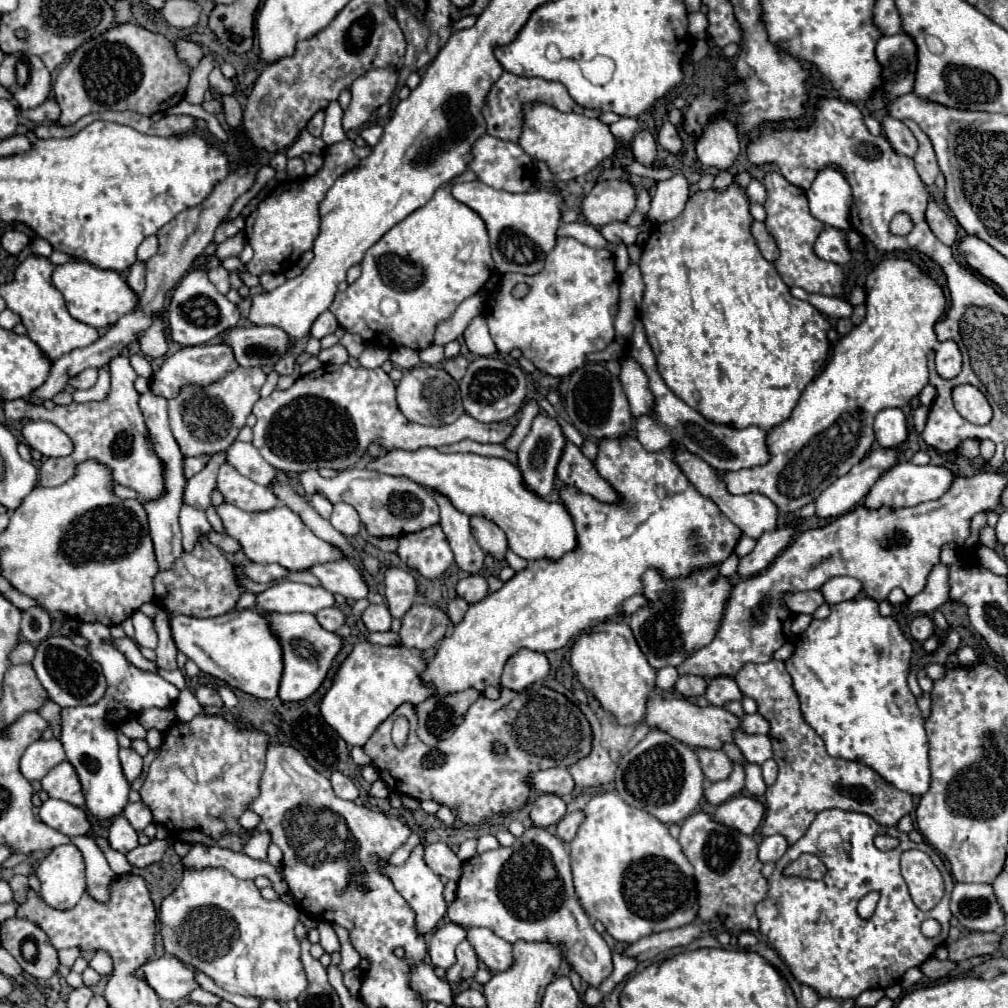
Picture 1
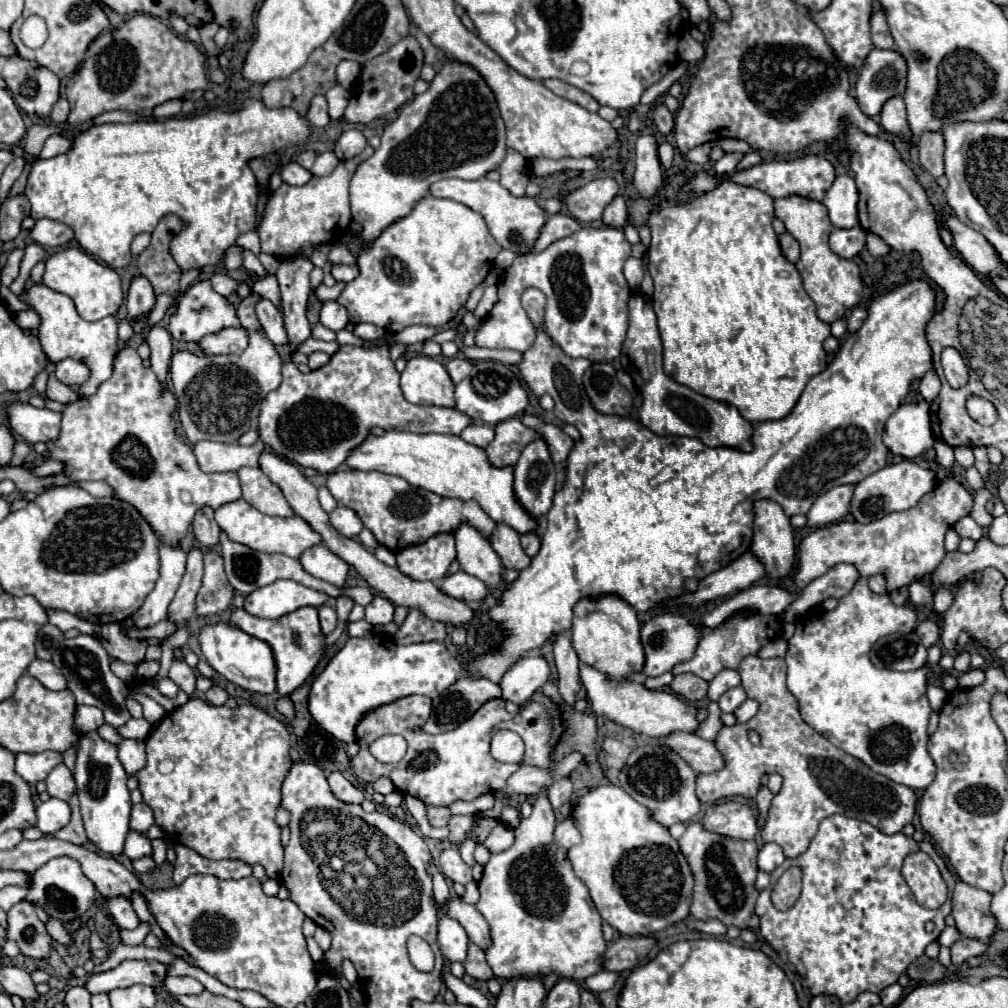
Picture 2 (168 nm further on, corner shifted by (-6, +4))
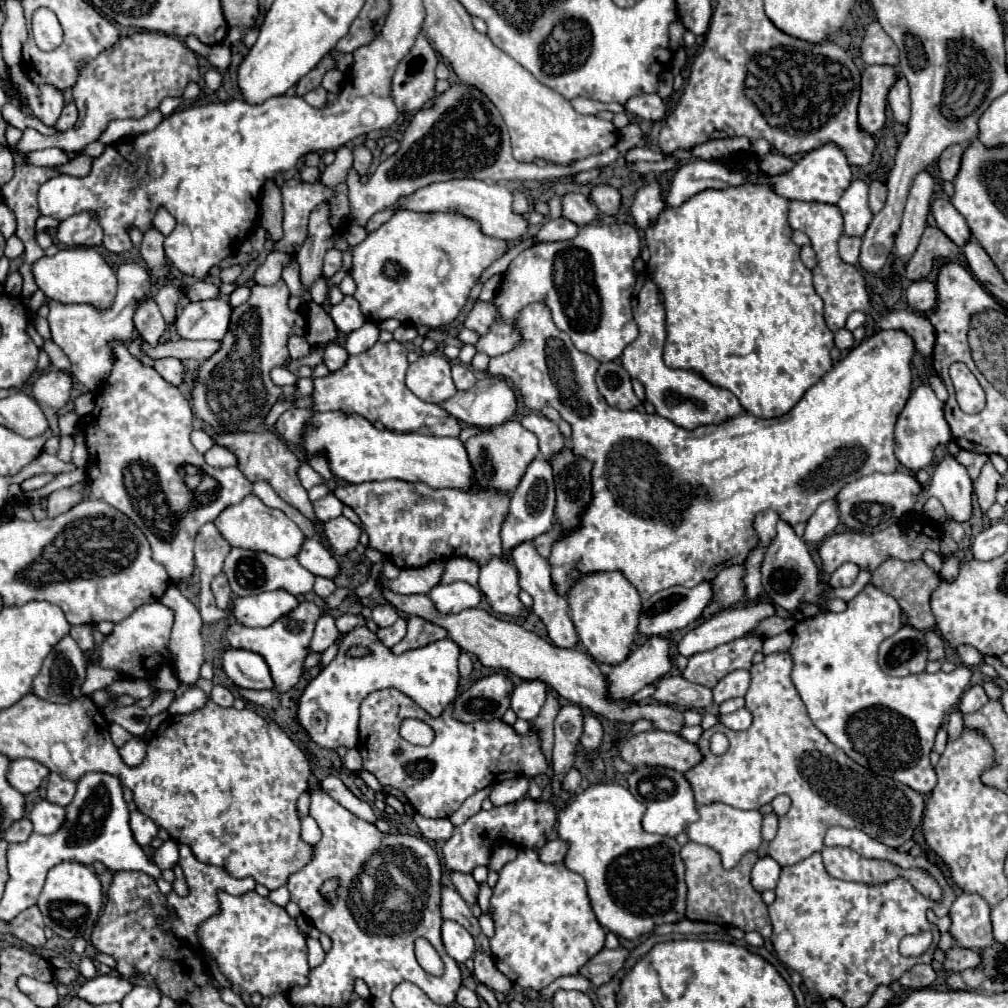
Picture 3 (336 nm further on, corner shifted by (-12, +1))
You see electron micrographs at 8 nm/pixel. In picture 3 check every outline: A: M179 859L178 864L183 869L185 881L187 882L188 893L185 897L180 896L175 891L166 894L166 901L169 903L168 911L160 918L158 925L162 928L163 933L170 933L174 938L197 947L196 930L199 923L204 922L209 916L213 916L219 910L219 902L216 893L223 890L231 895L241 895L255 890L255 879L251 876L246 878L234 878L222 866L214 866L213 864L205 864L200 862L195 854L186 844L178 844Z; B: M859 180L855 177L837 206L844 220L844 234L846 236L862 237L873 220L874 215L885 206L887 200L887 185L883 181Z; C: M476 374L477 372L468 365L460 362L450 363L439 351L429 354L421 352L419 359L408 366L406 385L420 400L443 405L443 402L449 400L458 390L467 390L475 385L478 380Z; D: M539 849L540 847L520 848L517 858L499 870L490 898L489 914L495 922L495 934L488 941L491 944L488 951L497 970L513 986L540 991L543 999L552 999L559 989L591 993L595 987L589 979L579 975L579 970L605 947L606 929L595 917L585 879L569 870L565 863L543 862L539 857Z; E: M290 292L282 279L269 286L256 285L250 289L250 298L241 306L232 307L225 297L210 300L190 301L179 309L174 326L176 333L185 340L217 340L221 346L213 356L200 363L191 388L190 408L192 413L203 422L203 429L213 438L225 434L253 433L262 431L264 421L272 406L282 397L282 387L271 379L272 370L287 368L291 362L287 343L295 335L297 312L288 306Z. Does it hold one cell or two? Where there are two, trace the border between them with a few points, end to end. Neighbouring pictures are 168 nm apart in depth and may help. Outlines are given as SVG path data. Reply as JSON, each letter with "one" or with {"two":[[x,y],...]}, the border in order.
{"A":"one","B":{"two":[[869,182],[867,199],[870,210],[874,214]]},"C":{"two":[[452,363],[450,366],[451,378],[457,390]]},"D":{"two":[[578,975],[557,977],[540,991]]},"E":{"two":[[233,307],[228,327],[220,340]]}}

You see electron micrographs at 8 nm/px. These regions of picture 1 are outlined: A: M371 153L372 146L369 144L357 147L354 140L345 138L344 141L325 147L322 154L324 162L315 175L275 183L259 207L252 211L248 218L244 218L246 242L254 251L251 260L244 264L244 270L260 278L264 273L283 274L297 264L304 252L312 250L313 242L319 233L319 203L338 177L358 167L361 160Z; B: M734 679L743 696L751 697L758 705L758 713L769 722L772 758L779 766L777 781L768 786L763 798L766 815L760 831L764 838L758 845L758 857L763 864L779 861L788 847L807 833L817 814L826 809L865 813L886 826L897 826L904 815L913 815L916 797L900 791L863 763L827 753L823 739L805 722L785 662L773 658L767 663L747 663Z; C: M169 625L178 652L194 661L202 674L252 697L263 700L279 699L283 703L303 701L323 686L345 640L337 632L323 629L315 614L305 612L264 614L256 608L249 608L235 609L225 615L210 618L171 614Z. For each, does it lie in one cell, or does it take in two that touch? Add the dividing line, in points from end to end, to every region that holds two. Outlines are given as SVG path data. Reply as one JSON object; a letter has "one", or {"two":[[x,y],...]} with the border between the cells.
{"A":"one","B":{"two":[[764,836],[779,833],[789,845]]},"C":{"two":[[267,614],[269,628],[281,645],[281,661],[283,666],[278,685],[278,698]]}}

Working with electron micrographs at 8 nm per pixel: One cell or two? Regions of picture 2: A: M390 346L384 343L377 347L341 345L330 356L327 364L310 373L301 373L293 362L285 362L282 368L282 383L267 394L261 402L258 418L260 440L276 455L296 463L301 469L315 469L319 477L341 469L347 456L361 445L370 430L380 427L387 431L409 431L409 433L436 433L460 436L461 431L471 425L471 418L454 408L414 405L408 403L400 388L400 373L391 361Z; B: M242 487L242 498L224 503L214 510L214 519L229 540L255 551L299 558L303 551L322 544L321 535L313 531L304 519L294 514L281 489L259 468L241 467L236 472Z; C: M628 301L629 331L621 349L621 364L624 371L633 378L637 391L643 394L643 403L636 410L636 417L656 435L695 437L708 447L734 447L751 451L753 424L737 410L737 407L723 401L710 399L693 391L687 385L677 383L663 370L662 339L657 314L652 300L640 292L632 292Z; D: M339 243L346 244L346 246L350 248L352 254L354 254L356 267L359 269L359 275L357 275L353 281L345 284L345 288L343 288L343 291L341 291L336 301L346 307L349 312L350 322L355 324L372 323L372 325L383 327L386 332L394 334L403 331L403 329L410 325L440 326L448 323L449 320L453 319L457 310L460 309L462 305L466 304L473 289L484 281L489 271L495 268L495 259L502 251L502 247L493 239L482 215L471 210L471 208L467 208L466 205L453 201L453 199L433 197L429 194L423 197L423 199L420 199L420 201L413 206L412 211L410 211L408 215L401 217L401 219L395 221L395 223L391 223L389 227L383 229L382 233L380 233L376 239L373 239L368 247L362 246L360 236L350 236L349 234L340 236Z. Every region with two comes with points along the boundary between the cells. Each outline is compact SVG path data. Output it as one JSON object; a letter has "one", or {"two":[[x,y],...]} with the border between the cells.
{"A":"one","B":{"two":[[242,498],[267,514],[285,517],[294,516]]},"C":"one","D":"one"}

